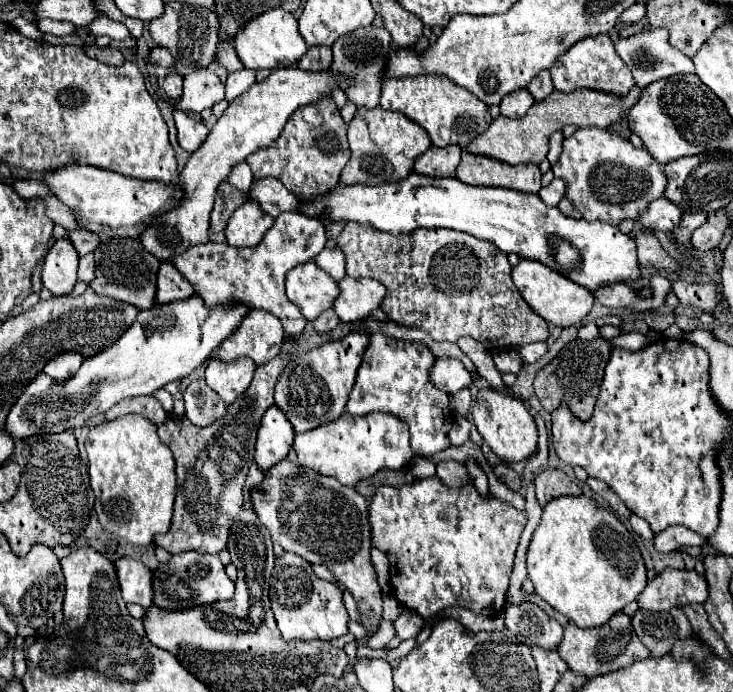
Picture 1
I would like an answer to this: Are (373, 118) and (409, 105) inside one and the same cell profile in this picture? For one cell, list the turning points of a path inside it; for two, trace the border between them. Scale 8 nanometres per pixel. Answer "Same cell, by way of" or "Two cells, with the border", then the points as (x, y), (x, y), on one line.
Two cells, with the border (379, 106), (383, 107), (386, 111), (403, 113), (408, 119), (423, 127), (432, 140), (433, 146)

